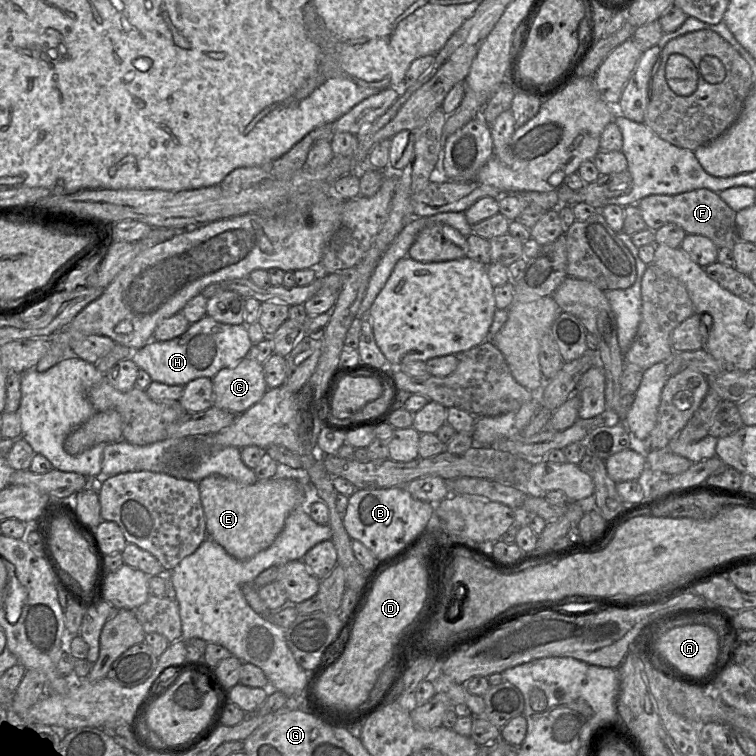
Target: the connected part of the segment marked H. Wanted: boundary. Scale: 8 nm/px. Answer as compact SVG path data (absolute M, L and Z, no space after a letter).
M205 315L190 324L181 336L168 341L152 339L144 347L133 350L130 358L150 375L152 381L185 386L196 378L212 378L219 370L236 366L247 356L252 345L246 324L223 324Z

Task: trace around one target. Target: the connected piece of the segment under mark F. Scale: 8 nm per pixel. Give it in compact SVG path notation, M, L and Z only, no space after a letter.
M701 188L675 195L650 195L641 199L637 206L647 227L652 231L673 223L680 226L687 234L709 238L718 248L733 249L735 243L739 241L736 212L716 192L709 189Z

